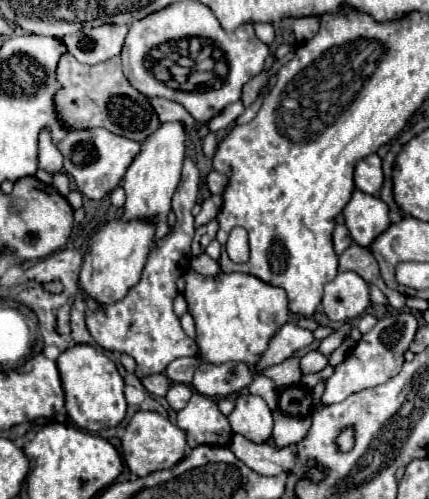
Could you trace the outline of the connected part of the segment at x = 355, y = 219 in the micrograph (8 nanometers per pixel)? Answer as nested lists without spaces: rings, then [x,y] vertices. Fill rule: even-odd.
[[[359,189],[353,191],[351,201],[343,209],[343,217],[353,241],[361,247],[369,247],[391,225],[387,205],[379,197],[361,193]]]

